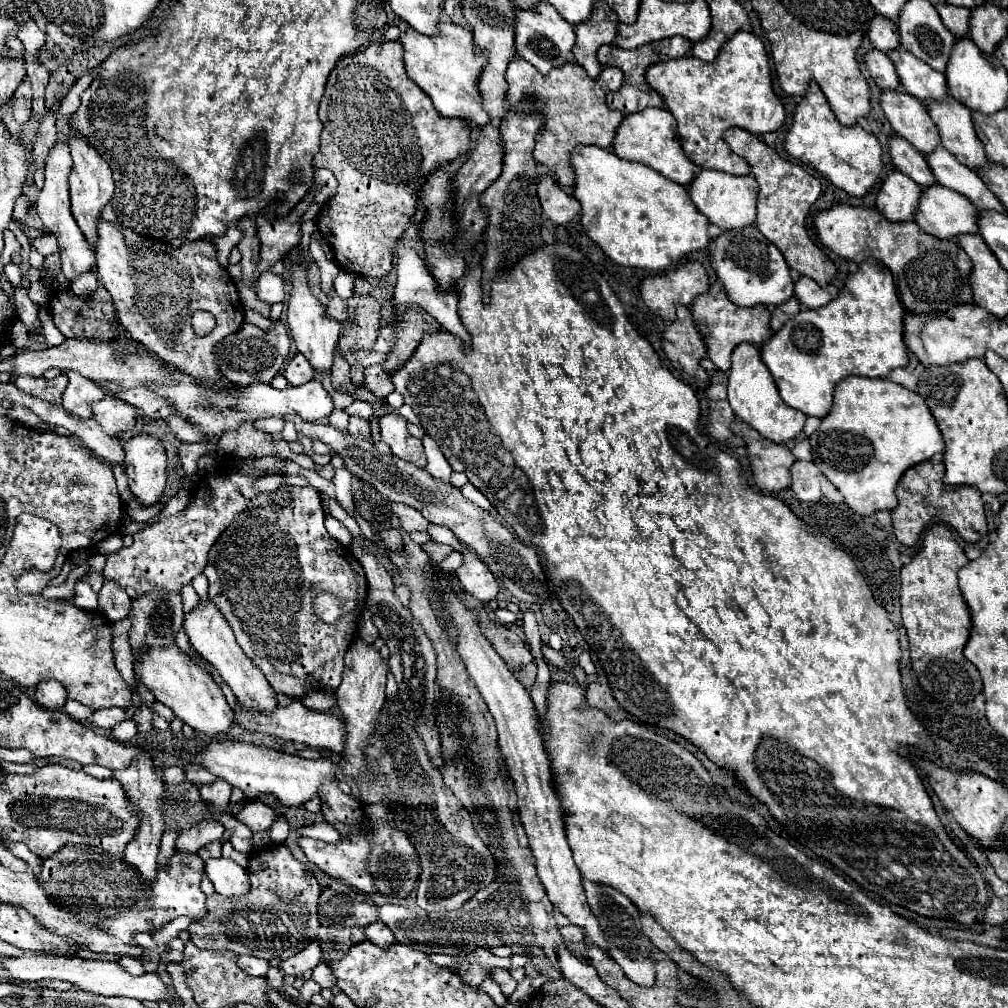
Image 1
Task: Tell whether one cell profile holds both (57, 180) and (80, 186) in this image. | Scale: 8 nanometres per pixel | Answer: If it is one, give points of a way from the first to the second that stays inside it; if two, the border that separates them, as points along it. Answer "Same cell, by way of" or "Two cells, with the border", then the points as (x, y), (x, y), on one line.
Two cells, with the border (66, 136), (68, 149), (70, 149), (72, 156), (72, 170), (68, 179), (71, 214), (77, 221), (83, 236), (85, 236), (85, 240), (93, 248)

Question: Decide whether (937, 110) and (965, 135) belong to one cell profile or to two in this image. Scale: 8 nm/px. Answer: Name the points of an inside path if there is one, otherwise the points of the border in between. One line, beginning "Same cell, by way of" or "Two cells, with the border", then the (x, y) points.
Same cell, by way of (953, 120)

